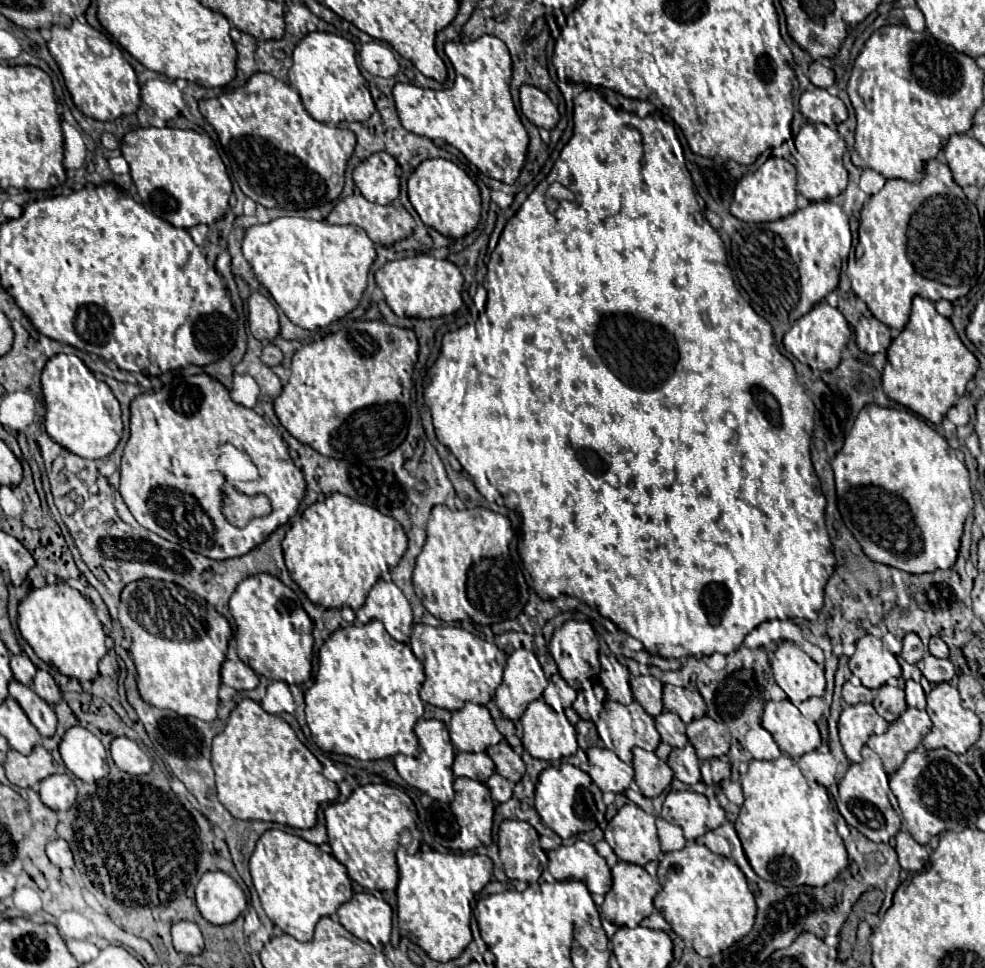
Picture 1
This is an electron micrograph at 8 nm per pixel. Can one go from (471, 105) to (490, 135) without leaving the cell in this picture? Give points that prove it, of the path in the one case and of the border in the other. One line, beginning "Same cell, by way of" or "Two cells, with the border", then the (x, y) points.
Same cell, by way of (476, 109), (482, 130)

